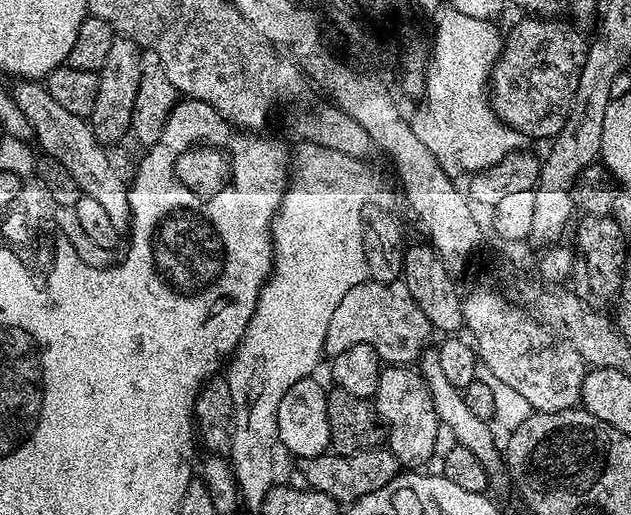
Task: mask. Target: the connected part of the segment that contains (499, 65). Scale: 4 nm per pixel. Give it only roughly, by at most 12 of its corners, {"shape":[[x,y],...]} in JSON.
{"shape":[[524,16],[488,77],[488,105],[525,139],[570,112],[588,46]]}

